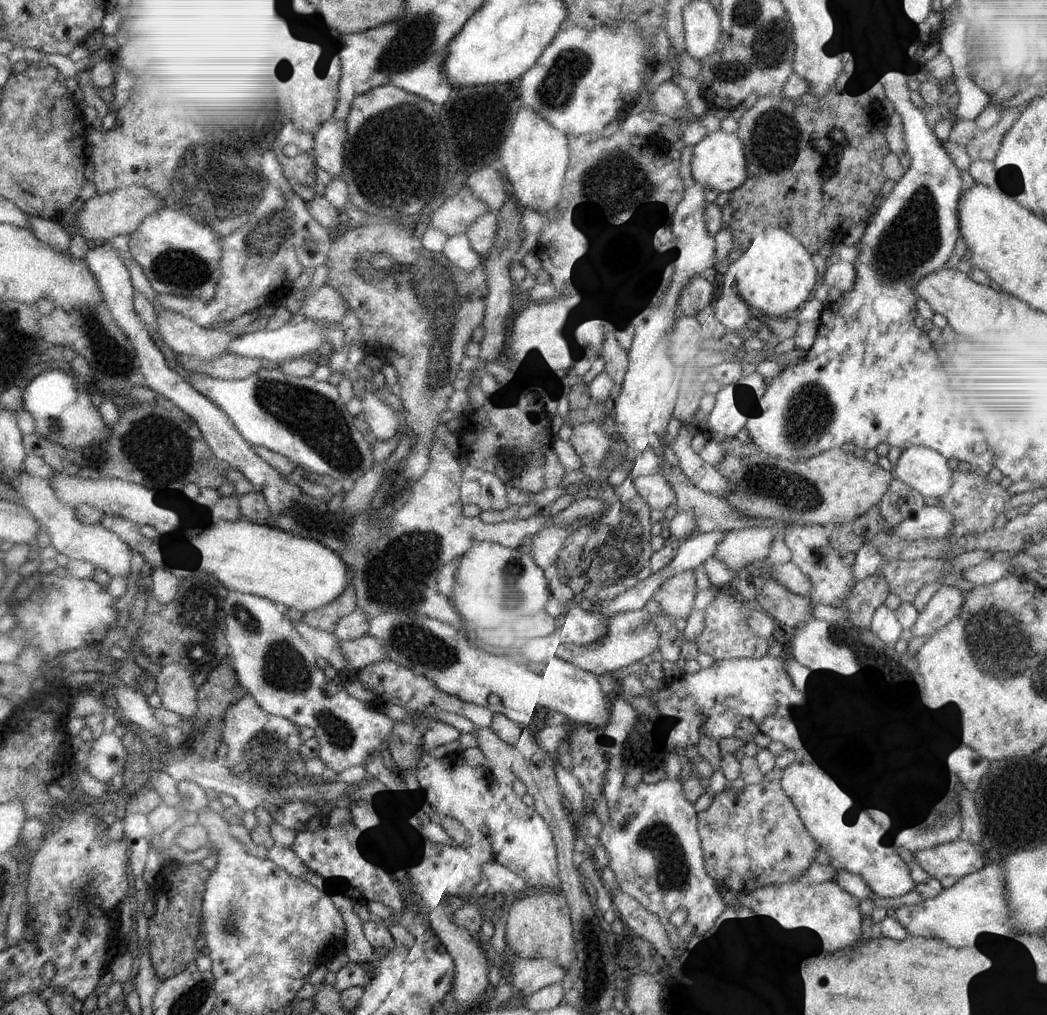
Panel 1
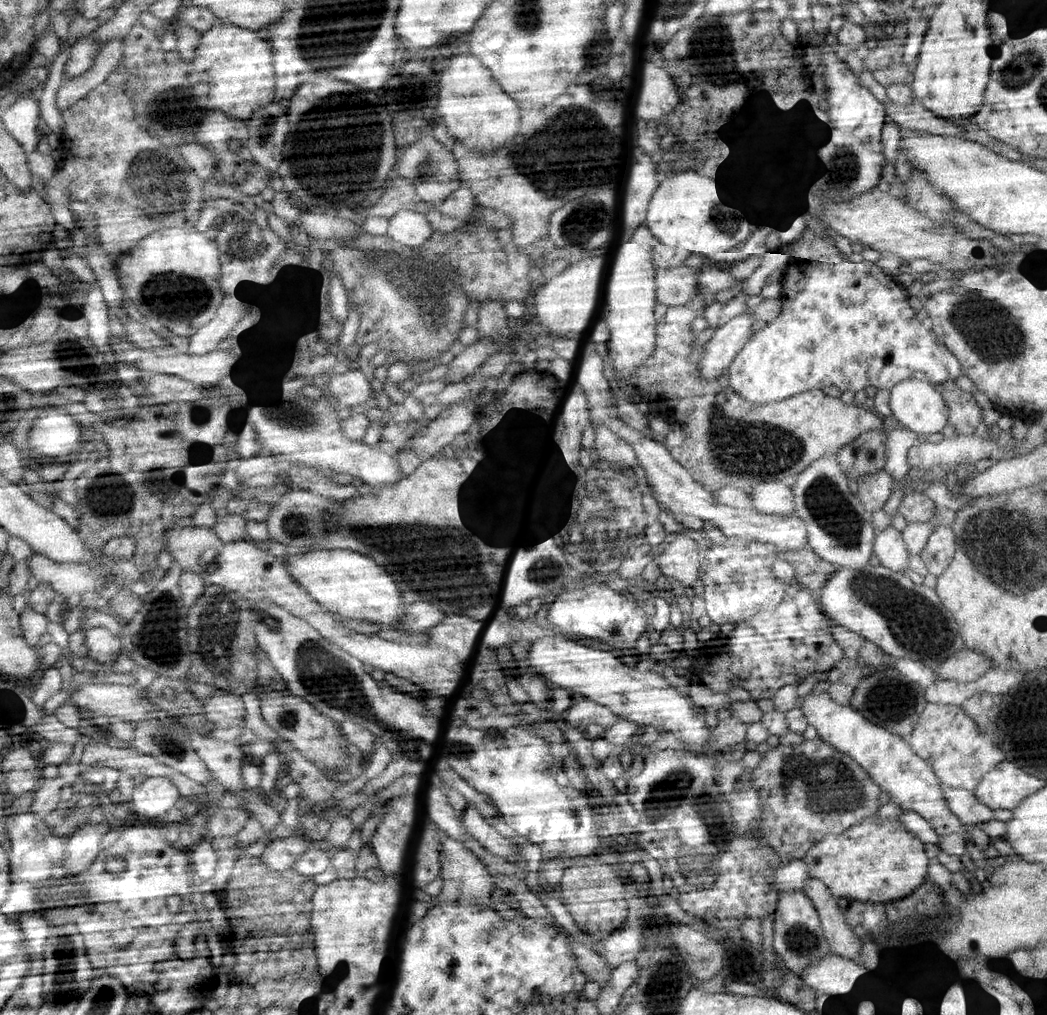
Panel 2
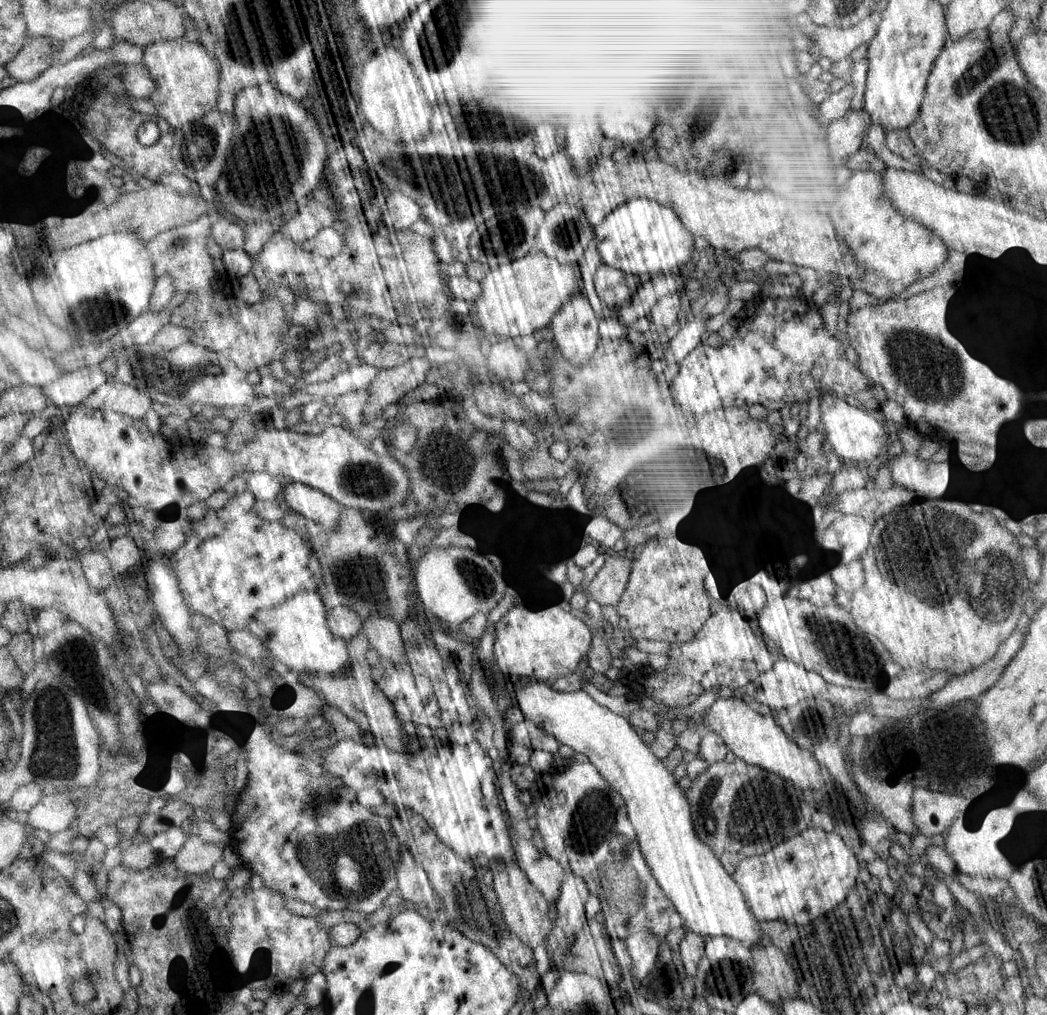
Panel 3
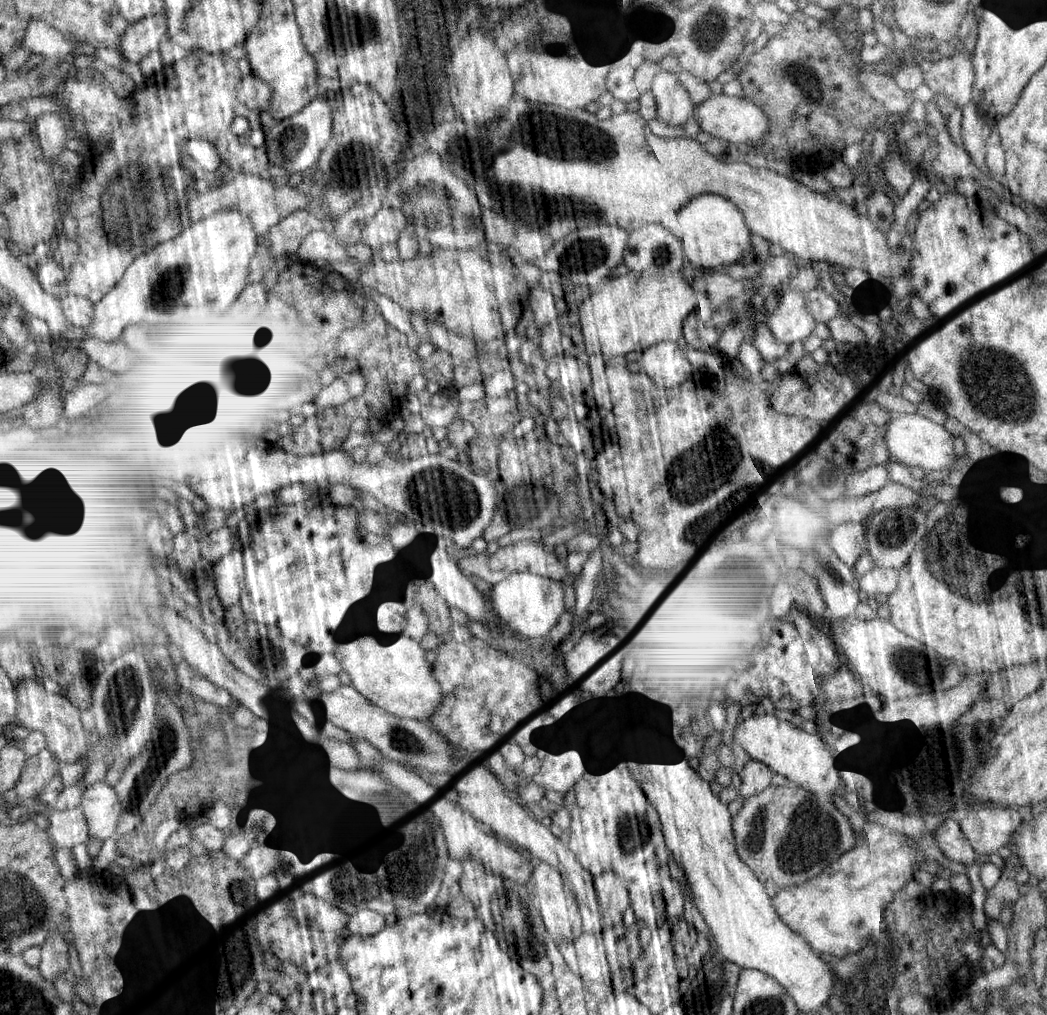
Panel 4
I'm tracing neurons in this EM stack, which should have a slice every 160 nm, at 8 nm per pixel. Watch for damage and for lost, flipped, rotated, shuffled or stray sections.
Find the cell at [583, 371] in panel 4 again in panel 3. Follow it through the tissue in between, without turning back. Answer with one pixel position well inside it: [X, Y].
[508, 363]

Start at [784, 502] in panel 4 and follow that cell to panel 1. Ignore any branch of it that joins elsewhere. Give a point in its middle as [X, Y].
[737, 549]

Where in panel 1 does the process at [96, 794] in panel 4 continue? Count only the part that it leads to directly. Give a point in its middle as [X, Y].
[108, 757]

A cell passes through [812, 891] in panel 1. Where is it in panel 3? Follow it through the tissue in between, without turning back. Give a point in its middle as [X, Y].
[808, 876]

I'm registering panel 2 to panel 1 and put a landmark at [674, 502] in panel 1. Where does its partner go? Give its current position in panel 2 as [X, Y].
[657, 472]

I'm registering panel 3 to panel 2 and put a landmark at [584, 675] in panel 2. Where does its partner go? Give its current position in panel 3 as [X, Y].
[507, 698]

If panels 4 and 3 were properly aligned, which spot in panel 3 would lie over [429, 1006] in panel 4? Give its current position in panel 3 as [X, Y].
[404, 1000]

